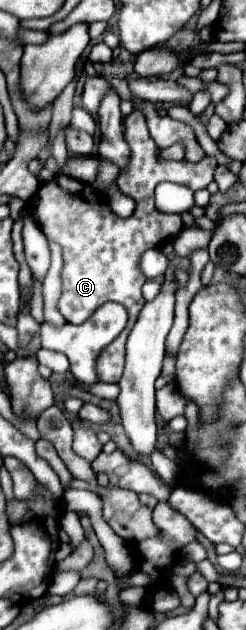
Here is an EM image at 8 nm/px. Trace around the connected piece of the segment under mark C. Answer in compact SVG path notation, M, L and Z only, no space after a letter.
M132 111L124 119L124 137L132 145L132 157L128 169L120 173L116 183L124 194L136 199L136 211L132 217L122 219L114 215L108 203L98 197L90 185L70 177L54 177L52 181L40 185L36 197L28 205L32 219L40 225L40 229L56 243L64 243L64 293L58 307L64 319L68 323L80 325L106 301L122 303L128 309L126 329L98 357L98 377L104 383L120 381L126 339L138 319L142 305L146 303L140 291L146 281L138 265L142 253L150 247L156 247L164 239L174 239L184 227L180 215L162 213L154 207L154 187L162 181L170 181L190 189L206 189L216 169L216 161L212 157L204 157L198 163L160 159L160 147L150 137L146 119L140 111Z

